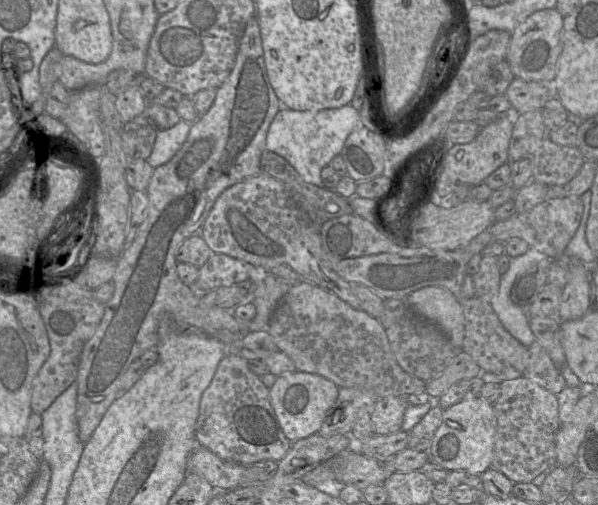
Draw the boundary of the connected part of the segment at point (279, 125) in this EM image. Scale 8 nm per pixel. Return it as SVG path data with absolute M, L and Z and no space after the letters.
M351 104L337 109L310 111L282 110L273 119L266 138L266 149L284 158L308 183L325 188L321 171L331 160L340 155L348 136L357 128L363 127L359 111Z

